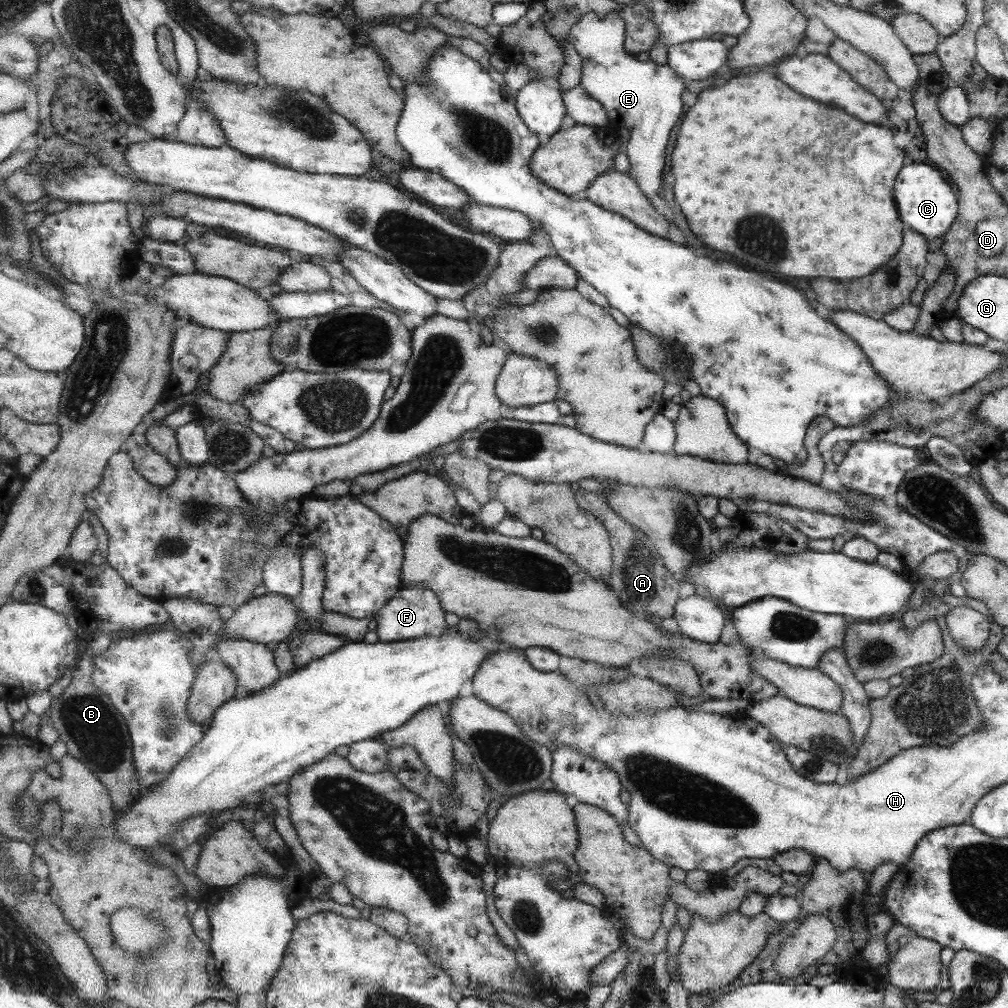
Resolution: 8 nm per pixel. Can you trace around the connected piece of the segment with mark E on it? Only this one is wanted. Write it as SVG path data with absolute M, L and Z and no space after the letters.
M615 12L607 16L597 16L595 13L586 14L571 31L570 42L575 45L579 54L584 58L583 79L581 87L585 88L589 95L603 104L603 111L608 120L620 121L625 130L629 130L629 140L625 148L629 160L627 176L632 177L646 198L655 200L659 188L661 188L661 168L663 168L663 150L669 140L669 132L675 126L675 122L681 116L681 98L683 82L674 69L666 64L655 64L649 61L639 61L633 54L626 51L624 41L626 40L625 24L617 17Z

